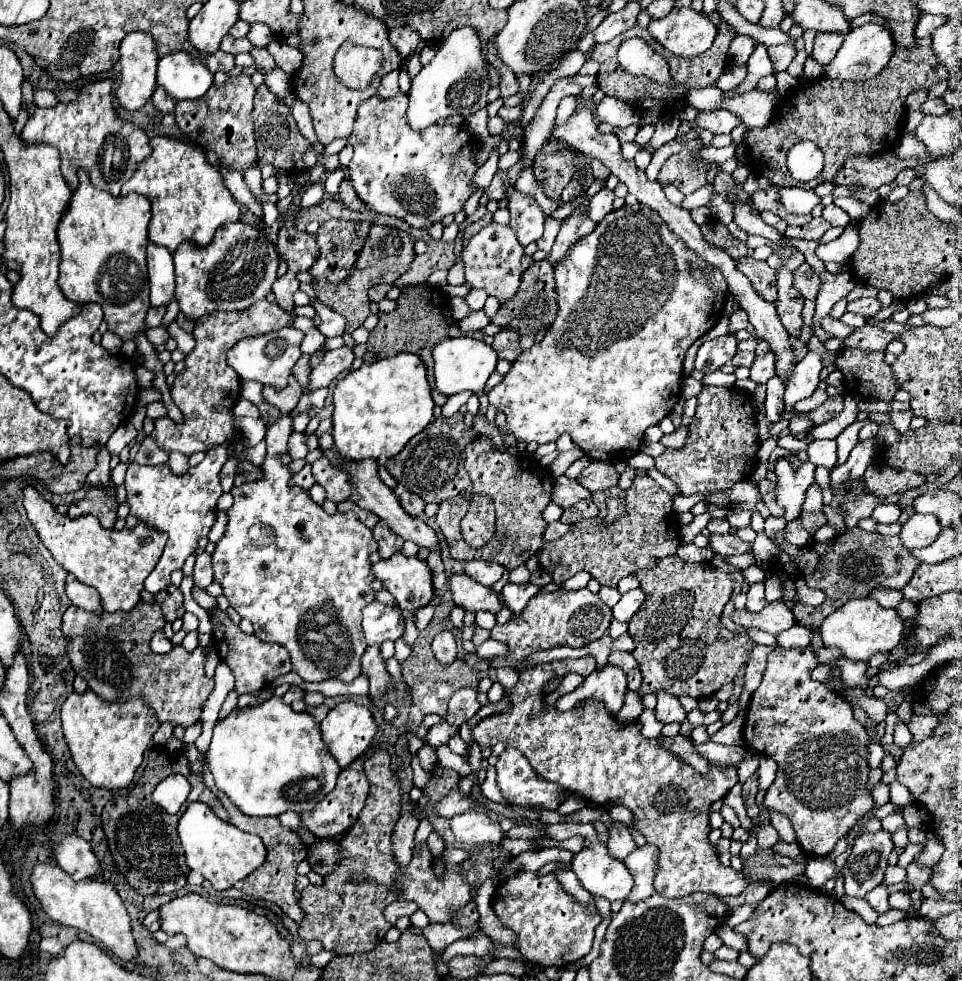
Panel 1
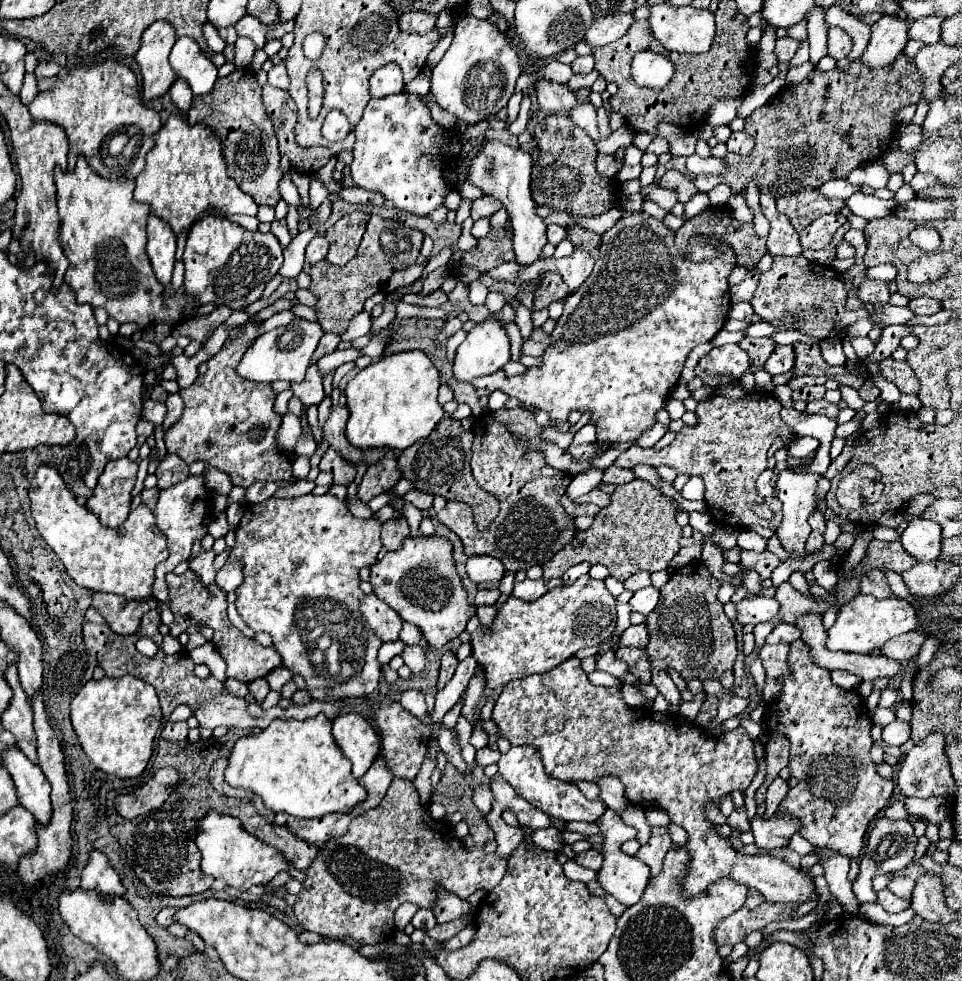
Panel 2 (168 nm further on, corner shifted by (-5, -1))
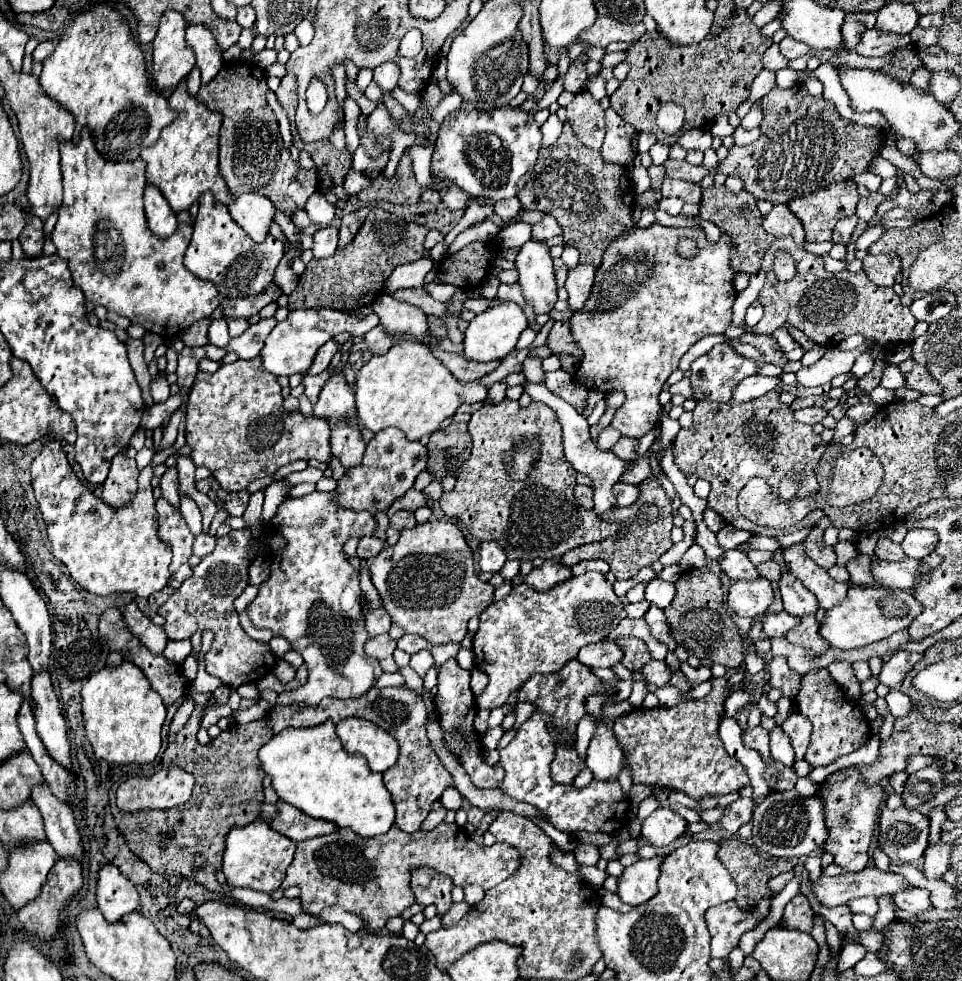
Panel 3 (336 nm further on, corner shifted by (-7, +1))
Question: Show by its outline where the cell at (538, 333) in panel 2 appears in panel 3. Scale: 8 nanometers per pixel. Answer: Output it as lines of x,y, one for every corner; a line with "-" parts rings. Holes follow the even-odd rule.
554,322
552,330
548,334
548,348
556,356
560,356
560,354
570,354
570,356
577,356
578,358
582,356
580,348
572,342
568,322

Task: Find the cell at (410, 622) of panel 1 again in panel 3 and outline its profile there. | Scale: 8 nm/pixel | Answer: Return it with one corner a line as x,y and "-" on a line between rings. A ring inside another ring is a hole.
422,650
422,652
416,652
412,658
410,658
410,666
424,678
426,676
426,672
432,668
432,664
434,664
434,660
432,660
432,656
430,656
430,652
428,650

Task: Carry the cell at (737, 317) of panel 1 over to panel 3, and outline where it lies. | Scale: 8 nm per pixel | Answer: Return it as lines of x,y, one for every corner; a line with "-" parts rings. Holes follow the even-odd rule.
754,300
746,312
746,326
754,326
760,318
762,318
762,306
758,304
758,300

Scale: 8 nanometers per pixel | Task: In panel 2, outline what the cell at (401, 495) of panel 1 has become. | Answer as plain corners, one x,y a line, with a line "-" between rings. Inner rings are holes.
410,490
410,492
404,496
404,500
412,502
418,510
428,510
428,508
432,506
432,498
434,498
434,496
430,496
428,492
420,492
420,490

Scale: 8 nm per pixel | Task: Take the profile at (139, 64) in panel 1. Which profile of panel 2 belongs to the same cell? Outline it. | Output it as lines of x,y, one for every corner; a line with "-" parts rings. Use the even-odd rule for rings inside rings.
166,20
150,24
142,34
142,46
136,52
136,62
142,74
142,96
144,100
160,98
170,90
174,80
174,68
170,68
168,56
176,42
174,26

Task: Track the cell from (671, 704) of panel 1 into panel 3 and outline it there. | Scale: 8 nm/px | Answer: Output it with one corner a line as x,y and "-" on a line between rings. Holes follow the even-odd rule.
652,660
652,662
648,662
648,666
642,668
642,674
646,676
646,680
648,680
650,684
654,684
654,686
658,686
658,688
666,686
666,684
670,682
670,678
672,678
666,662
662,662
662,660

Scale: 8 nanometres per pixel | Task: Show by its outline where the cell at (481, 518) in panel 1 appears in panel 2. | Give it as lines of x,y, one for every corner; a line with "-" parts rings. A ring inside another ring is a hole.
442,418
436,426
436,430
428,436
406,448
398,464
404,472
404,478
414,482
416,490
428,492
428,494
440,494
446,500
462,500
470,504
473,509
474,520
480,528
486,528
498,514
498,502
492,494
486,494
472,478
470,472
470,458
472,458
472,432
464,430
458,420

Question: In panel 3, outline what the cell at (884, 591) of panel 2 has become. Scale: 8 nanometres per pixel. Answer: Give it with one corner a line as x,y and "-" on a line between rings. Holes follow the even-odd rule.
856,556
846,564
846,570
850,572
850,580
856,586
868,586
874,582
874,576
870,574
870,556

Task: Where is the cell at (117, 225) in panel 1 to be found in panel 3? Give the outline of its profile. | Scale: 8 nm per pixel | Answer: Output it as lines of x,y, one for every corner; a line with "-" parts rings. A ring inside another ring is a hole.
82,130
78,146
72,142
60,144
60,164
64,200
52,242
56,254
66,258
74,286
84,292
88,302
126,316
132,324
160,336
178,336
216,310
220,304
216,288
196,278
182,264
192,226
184,224
184,228
176,230
176,234
182,234
182,240
176,234
160,240
148,230
142,206
146,186
144,160
104,162
96,154
88,130

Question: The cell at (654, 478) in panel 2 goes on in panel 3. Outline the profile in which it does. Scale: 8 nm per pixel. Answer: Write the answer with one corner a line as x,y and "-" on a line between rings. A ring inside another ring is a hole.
524,380
522,388
524,388
524,392
530,394
532,400
540,400
540,402
548,404
548,406
556,412
556,416
558,416
558,420
560,420
560,424
562,424
562,438
564,438
564,456
566,456
566,460
576,468
576,472
582,472
582,474
590,476
590,480
594,482
594,508
592,508
592,510
594,510
596,514
602,514
602,512
614,508
612,486
620,480
620,474
624,472
624,468
626,468
628,462
626,462
626,460
620,460
620,458
614,456
612,452
602,452
602,450
596,448
596,442
590,438
586,418
584,418
582,414
578,414
572,404
568,404
568,402
564,402
560,396
552,394
546,386
542,386
542,384
532,384
530,380

